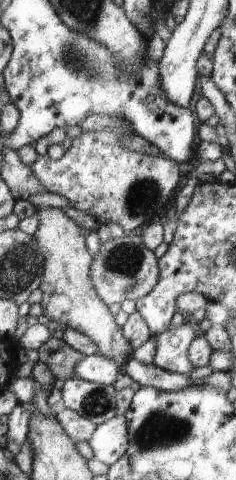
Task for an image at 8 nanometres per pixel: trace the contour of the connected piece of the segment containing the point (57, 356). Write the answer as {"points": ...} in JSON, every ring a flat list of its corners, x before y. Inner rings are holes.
{"points":[[50,338,37,349,39,360,45,363,56,379,69,380,75,376,75,367,85,358,63,339]]}

